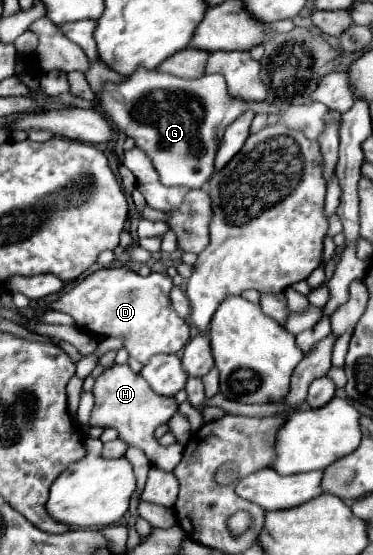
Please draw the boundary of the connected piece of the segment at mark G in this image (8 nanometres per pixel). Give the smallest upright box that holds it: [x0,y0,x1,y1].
[96,67,330,189]

